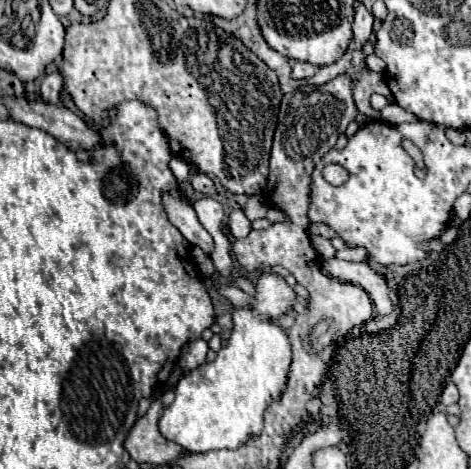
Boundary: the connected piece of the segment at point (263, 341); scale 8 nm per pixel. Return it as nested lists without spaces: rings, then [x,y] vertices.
[[[261,271],[257,275],[253,305],[233,309],[231,337],[217,351],[215,361],[199,365],[187,377],[179,379],[175,389],[175,401],[165,409],[159,421],[159,431],[165,435],[165,439],[175,441],[191,453],[207,453],[217,449],[239,449],[249,437],[259,435],[263,431],[263,413],[271,401],[281,397],[291,365],[291,343],[287,331],[277,323],[277,319],[291,313],[295,305],[297,295],[281,275],[275,275],[271,271]]]

